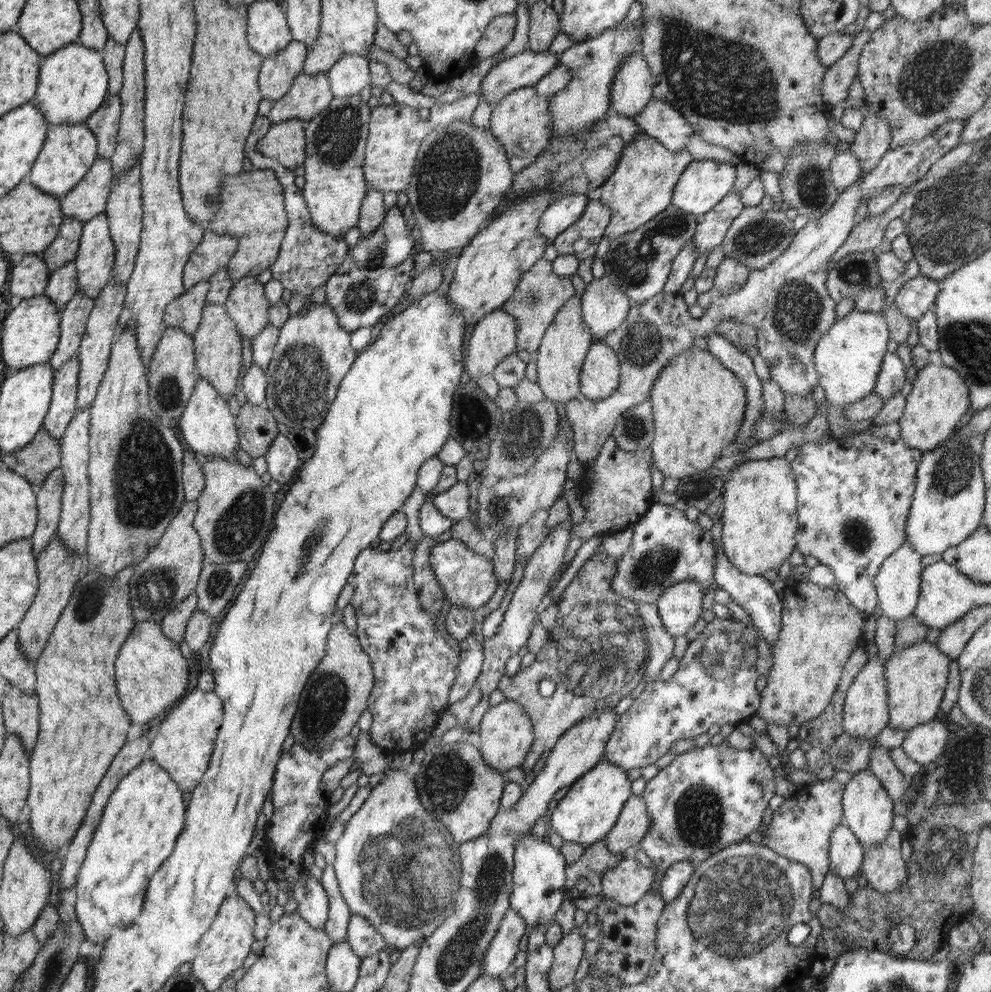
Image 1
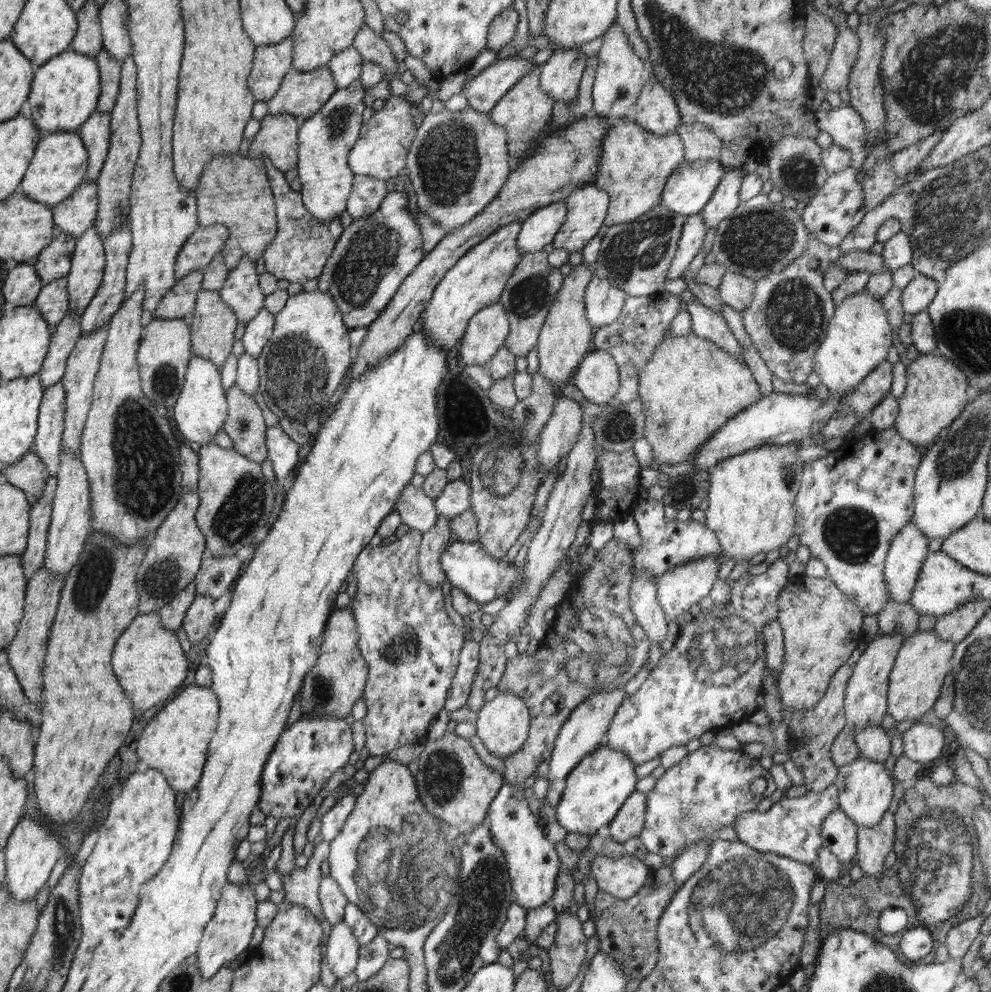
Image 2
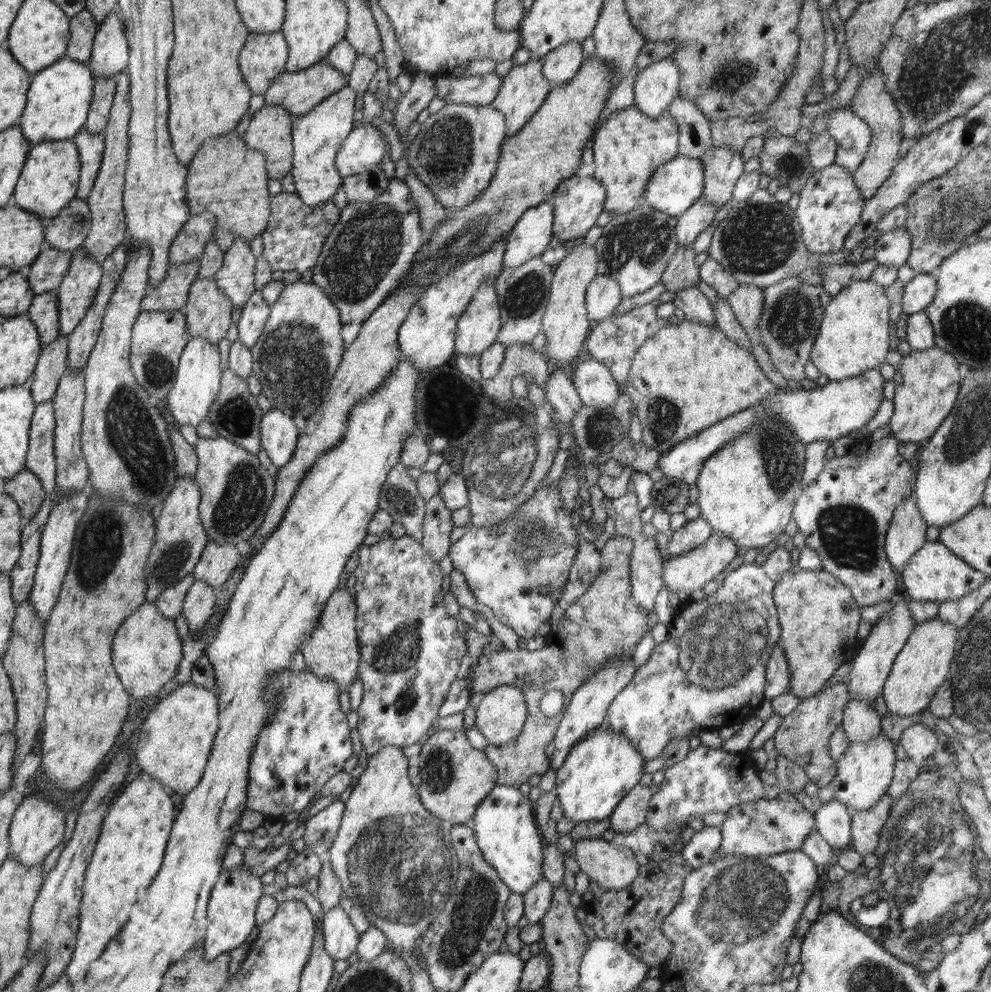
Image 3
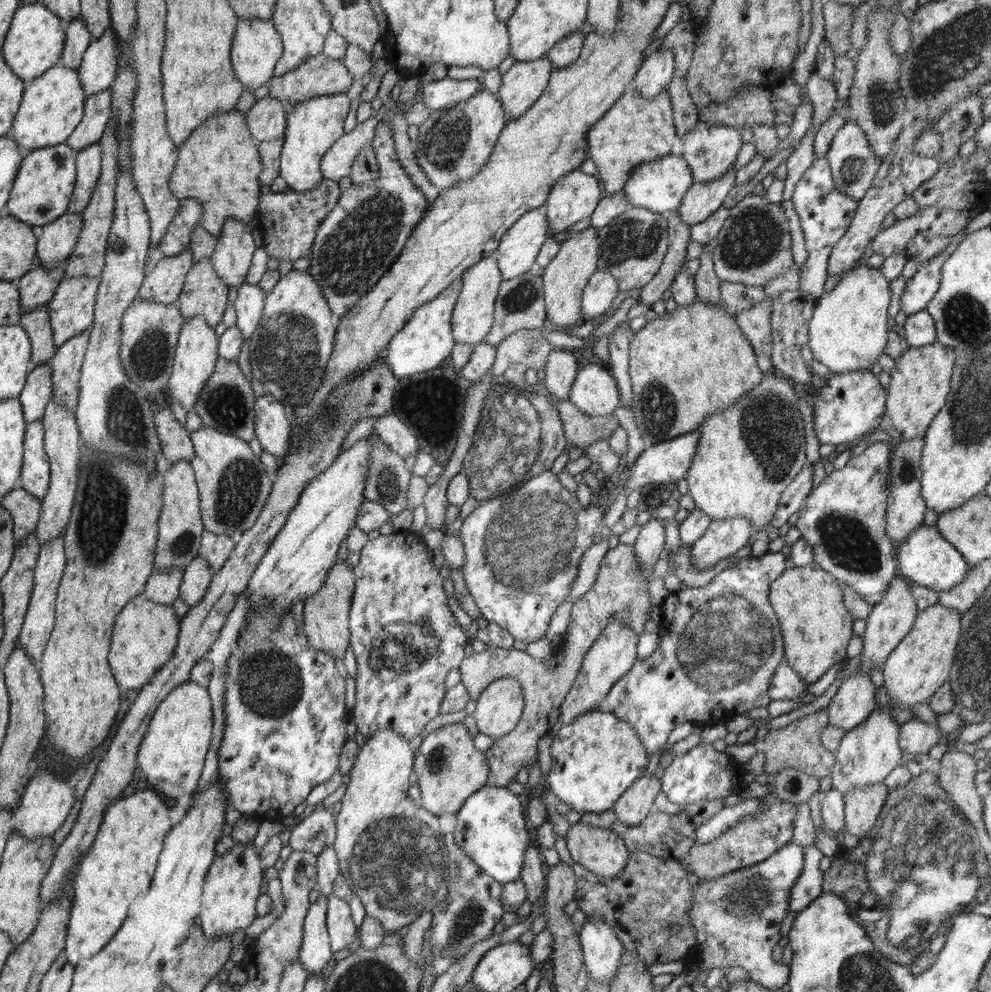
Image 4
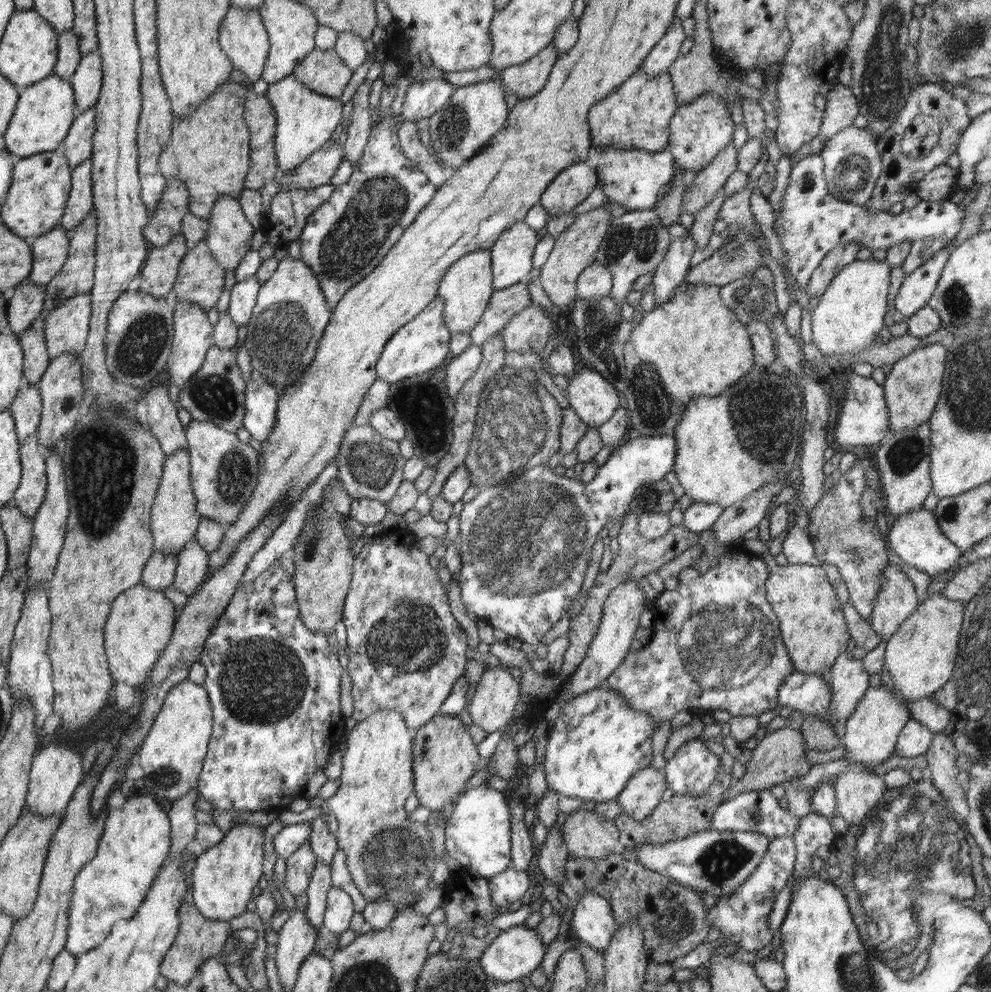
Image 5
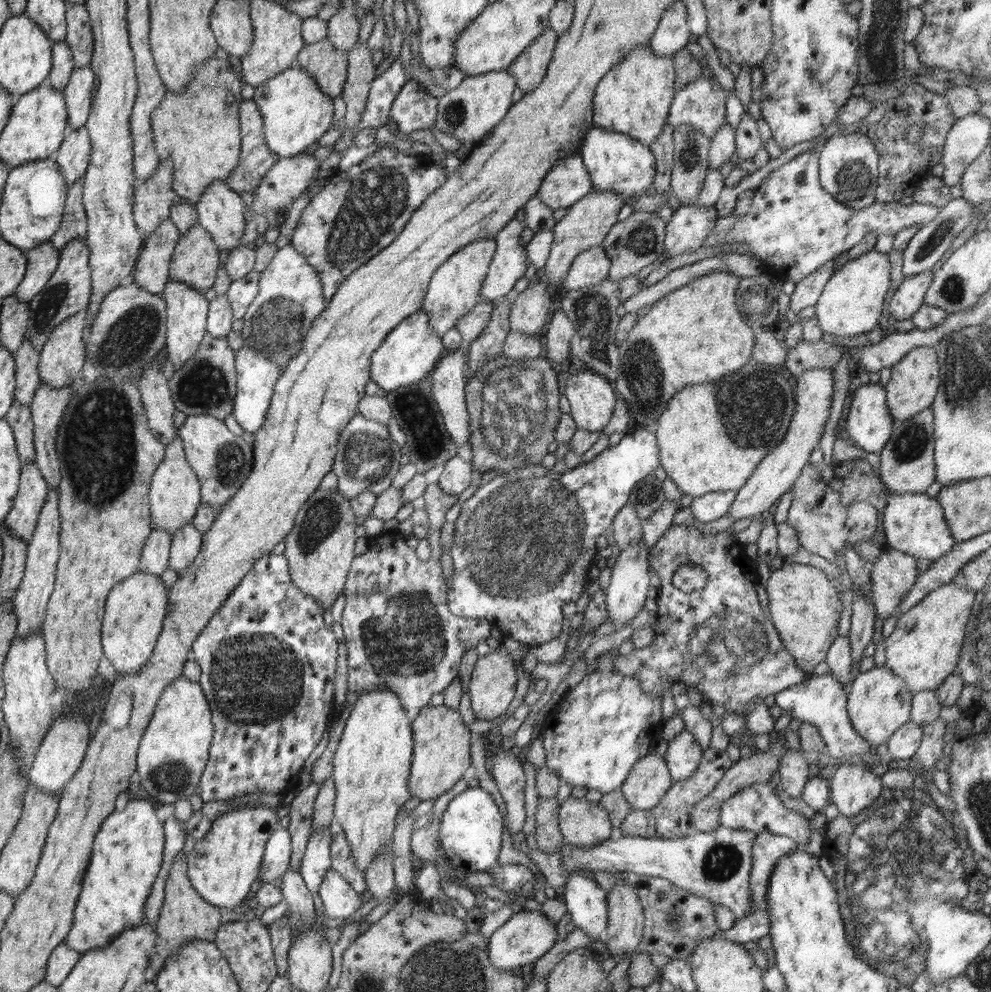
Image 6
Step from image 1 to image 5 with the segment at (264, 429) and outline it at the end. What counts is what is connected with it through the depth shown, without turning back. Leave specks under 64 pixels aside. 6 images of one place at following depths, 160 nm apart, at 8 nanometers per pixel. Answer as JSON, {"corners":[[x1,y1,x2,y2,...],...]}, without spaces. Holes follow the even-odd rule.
{"corners":[[212,345,206,351,201,369,179,390,179,404,190,412,194,420,212,421,216,426,236,433,243,426,245,384,240,367,236,363,236,349,221,349]]}

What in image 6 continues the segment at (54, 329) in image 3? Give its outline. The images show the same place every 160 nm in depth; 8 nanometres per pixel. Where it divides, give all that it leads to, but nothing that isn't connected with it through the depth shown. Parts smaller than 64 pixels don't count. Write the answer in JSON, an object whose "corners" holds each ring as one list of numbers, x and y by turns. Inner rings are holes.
{"corners":[[25,340,13,355,15,360,15,402,30,405,36,389,41,385,38,352,29,340]]}

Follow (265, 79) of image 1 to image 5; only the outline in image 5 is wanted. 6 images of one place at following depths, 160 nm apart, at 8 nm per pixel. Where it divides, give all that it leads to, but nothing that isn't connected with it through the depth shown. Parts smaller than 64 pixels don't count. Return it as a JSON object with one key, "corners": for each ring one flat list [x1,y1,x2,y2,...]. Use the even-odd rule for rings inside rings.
{"corners":[[231,6,218,29,222,51,228,56,234,67,240,69,247,78,254,82,261,78,268,54,270,54,270,37,262,23,257,10,242,10]]}

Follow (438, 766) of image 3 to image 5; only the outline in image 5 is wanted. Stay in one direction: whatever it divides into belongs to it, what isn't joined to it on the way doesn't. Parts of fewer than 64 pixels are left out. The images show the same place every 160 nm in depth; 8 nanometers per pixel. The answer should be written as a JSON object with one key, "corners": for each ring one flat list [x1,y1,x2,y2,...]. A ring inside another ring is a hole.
{"corners":[[434,715,424,726,419,726,413,737,413,775,415,789,422,806,430,810,444,809,449,802,466,790,466,781,483,763,468,727,459,716]]}

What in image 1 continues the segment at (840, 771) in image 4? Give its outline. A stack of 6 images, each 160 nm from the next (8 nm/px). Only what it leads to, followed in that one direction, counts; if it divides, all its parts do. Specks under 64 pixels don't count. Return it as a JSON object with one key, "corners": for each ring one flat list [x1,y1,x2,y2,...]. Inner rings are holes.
{"corners":[[866,769,852,774,850,781,844,787,841,803,843,804,844,823,850,827,854,836,864,847,879,845,886,840,892,828,894,802,874,773]]}

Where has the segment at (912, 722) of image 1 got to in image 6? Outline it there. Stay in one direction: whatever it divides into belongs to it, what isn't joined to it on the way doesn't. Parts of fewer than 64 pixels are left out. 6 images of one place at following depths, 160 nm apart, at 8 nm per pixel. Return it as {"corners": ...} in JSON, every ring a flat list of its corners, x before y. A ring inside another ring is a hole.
{"corners":[[956,583,938,585,922,598,913,608,898,617,896,628,890,637,886,638,885,664,905,682,906,688,913,694,921,690,935,690,944,679,956,672,960,660,960,651,965,637,965,626,970,618,975,592,961,587]]}

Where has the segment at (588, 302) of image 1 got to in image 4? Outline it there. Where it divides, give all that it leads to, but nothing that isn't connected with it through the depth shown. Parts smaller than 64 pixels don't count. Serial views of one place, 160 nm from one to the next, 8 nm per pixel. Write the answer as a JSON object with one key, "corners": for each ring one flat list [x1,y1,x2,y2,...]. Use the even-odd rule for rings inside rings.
{"corners":[[594,271,584,287,581,298,581,314,585,319,605,314,618,294,619,286,614,275]]}

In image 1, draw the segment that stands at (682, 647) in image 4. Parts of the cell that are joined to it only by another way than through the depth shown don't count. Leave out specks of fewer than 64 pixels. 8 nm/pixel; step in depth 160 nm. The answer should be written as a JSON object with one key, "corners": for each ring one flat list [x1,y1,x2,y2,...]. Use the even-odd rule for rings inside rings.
{"corners":[[713,618,707,622,704,630,695,640,688,643,684,655,679,660,676,673,664,681,658,680,646,683,644,691,634,699,632,705,622,715,617,717,610,740,606,744,604,759,629,771,633,768,643,768,654,764,658,758,676,747,677,742,688,742,696,736,704,734,717,724,738,724,749,720,758,710,761,693,756,689,757,673,757,634,755,628,744,626,738,619]]}

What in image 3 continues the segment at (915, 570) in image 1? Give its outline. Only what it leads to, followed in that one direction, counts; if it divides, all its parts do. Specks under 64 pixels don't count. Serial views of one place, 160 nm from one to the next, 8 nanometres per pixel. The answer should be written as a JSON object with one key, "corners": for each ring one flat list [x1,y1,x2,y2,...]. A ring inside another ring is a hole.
{"corners":[[913,496,900,502,892,515,885,538,885,553,896,572,901,572,911,554,926,544,927,524]]}

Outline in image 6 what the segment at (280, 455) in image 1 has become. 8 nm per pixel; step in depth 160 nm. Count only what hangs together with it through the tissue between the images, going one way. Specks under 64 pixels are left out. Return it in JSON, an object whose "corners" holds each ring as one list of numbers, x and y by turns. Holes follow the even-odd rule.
{"corners":[[244,344,235,351,235,369,237,372,237,391,234,399,233,414,244,431,256,432,265,421,270,406,273,388,281,372,278,365]]}

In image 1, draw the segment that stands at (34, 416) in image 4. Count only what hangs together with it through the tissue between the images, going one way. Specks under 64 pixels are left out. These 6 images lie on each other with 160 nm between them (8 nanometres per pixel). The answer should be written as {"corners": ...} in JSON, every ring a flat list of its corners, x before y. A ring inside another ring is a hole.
{"corners":[[78,290,61,311,59,343,49,360,54,371,69,358,77,356,89,314,94,308,94,301,94,298,88,298,81,290]]}

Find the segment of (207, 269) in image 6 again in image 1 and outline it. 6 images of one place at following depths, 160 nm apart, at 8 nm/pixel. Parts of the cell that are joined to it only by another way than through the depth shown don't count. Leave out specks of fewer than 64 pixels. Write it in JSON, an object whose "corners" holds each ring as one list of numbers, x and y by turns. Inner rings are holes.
{"corners":[[206,301,200,324,192,337,198,377,208,379,218,394,227,402,230,396,235,396,238,372,242,366,242,338,234,321,225,311,224,305]]}

